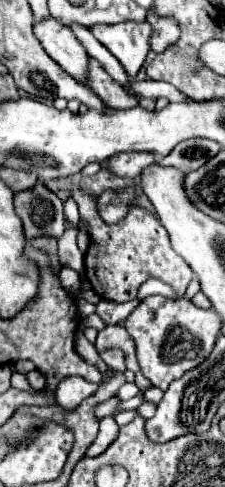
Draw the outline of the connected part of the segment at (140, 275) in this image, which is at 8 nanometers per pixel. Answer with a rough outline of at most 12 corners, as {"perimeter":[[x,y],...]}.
{"perimeter":[[70,189],[90,247],[84,275],[126,303],[156,277],[186,293],[192,269],[144,207],[106,225],[96,197]]}

